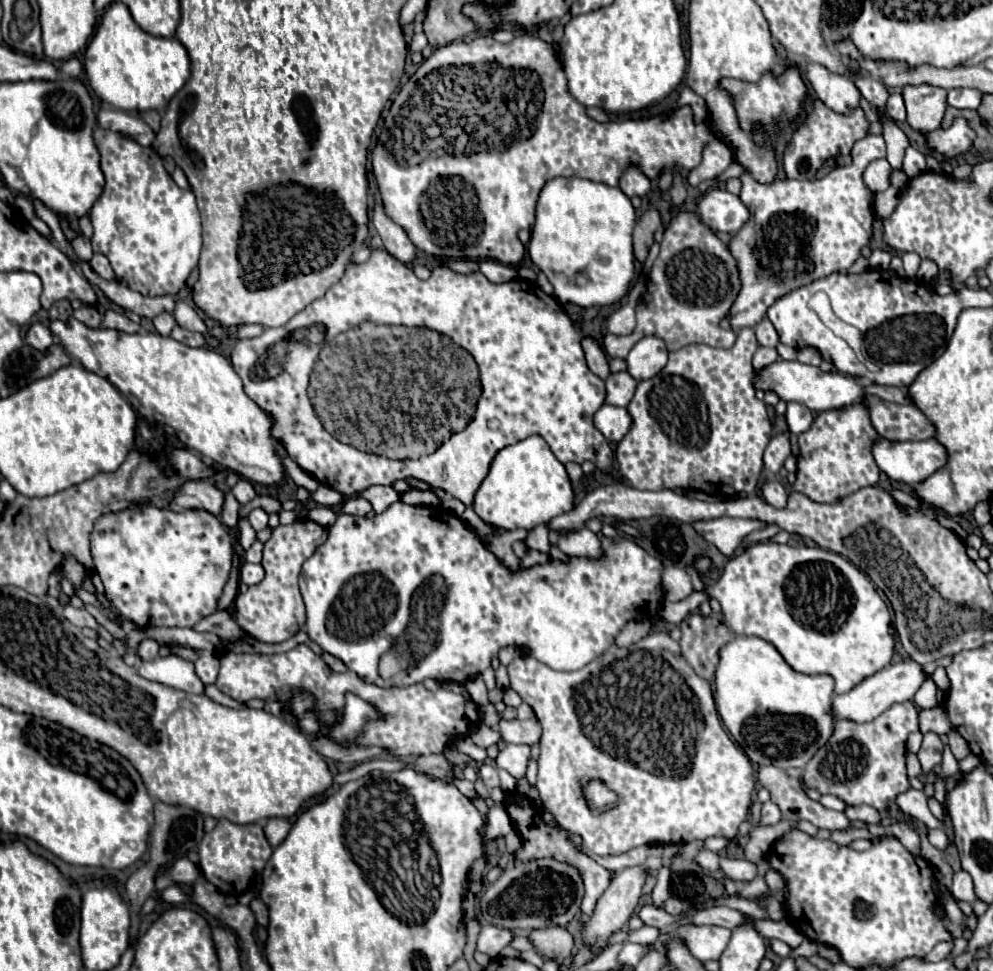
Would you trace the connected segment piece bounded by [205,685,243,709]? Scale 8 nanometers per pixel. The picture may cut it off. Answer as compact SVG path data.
M205 685L205 695L207 695L207 697L211 697L213 701L217 701L217 703L221 703L221 705L227 705L227 707L233 707L233 709L243 707L241 703L233 701L231 697L225 697L225 695L215 687L215 685Z

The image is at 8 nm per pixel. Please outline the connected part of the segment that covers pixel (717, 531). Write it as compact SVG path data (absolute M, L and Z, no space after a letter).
M719 517L713 521L697 521L693 523L695 531L701 533L709 543L713 543L723 555L733 555L741 541L757 529L765 529L767 523L759 519L733 519L733 517Z

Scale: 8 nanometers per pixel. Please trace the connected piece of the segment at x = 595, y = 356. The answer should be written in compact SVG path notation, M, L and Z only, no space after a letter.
M583 337L581 339L583 351L585 351L585 359L587 359L587 367L601 379L607 379L609 375L609 365L607 365L607 355L603 351L603 347L593 339L593 337Z

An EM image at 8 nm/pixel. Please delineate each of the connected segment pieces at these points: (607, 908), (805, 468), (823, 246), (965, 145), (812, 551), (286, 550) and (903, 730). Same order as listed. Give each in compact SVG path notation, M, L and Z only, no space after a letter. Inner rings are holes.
M635 865L635 867L627 867L623 871L619 871L609 889L601 895L601 899L597 901L597 907L595 907L595 913L591 915L589 923L583 927L583 941L597 947L597 949L605 949L607 947L607 939L609 935L617 933L623 929L623 925L629 921L629 917L635 913L635 907L639 903L639 897L641 897L641 889L647 881L649 873L647 873L647 865Z
M869 399L843 409L829 409L819 413L809 431L799 435L797 481L793 489L805 493L817 503L833 503L861 487L875 485L879 479L879 467L871 453L875 439L877 431L873 431L871 425Z
M867 135L865 139L857 141L855 147L861 147L861 151L853 153L853 163L833 169L823 179L775 179L773 183L763 185L749 175L741 177L743 191L739 197L749 209L751 217L749 223L745 223L741 231L733 233L731 241L727 243L729 253L737 259L741 279L741 291L727 315L733 331L755 327L765 317L767 309L781 299L781 295L787 295L789 291L795 291L797 287L825 275L847 271L861 257L861 249L871 243L875 197L863 181L863 171L873 159L885 157L885 141L881 135ZM771 211L777 211L779 215L771 215ZM791 245L797 245L797 253ZM801 253L809 255L811 259L807 267L805 263L799 263L799 259L791 263L787 261Z
M957 117L949 129L935 129L921 133L927 141L927 147L943 155L945 159L957 159L959 155L971 151L975 141L975 131L971 129L965 117Z
M751 543L725 563L719 579L707 585L707 595L721 603L725 623L733 633L755 635L773 643L799 673L831 675L837 695L847 693L869 675L887 667L895 651L889 609L873 581L849 559L821 547Z
M297 519L291 525L279 525L263 547L263 569L265 579L251 585L243 595L235 599L235 621L251 637L265 643L281 643L297 635L301 623L305 623L305 603L299 593L299 573L301 565L315 553L319 545L327 539L327 529L311 519ZM303 613L303 617L301 617Z
M911 701L895 703L879 717L863 725L853 721L837 721L829 743L825 743L825 747L821 747L805 765L803 785L807 789L815 787L821 795L837 795L847 805L865 803L885 811L897 793L909 789L905 771L905 741L913 731L919 731L919 723L917 707Z

